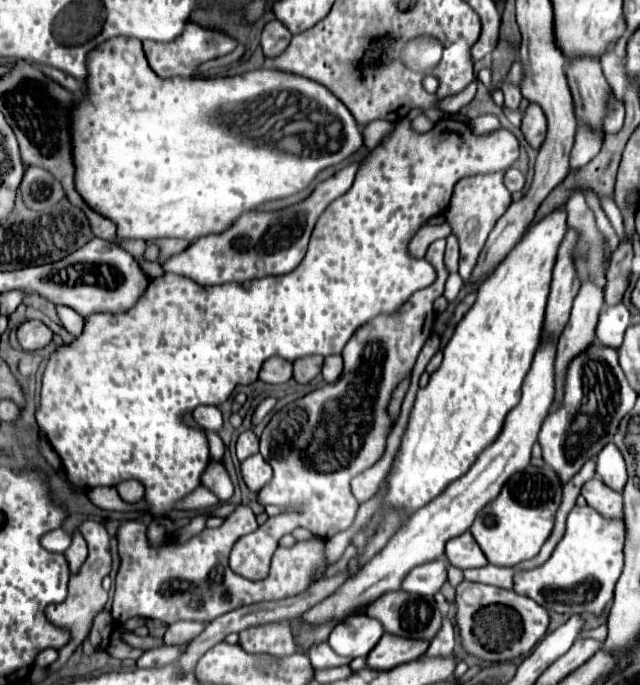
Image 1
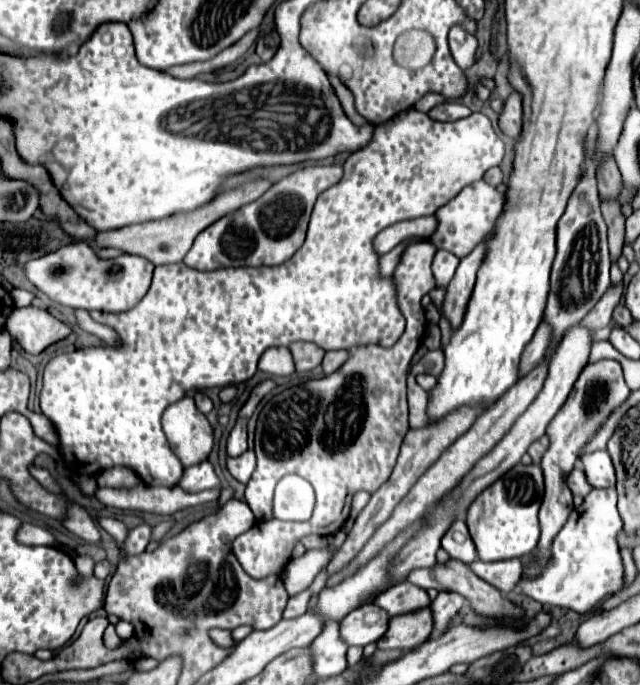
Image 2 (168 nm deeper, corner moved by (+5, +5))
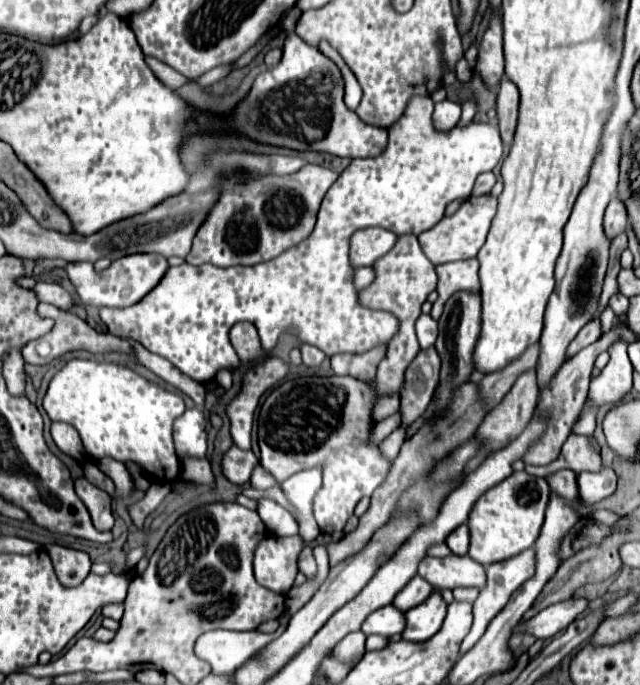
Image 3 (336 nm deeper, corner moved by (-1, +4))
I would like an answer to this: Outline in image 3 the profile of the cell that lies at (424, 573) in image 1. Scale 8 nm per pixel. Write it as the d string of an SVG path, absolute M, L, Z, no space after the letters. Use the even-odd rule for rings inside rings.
M449 555L443 559L425 557L419 565L419 575L429 581L435 589L455 589L455 587L485 587L485 567L473 561L469 555Z

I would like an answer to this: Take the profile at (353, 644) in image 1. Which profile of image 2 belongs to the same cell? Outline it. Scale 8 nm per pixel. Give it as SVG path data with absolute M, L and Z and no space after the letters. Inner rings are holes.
M365 604L365 606L355 608L341 620L341 638L349 646L367 646L369 642L377 642L387 632L387 628L389 628L389 614L379 606Z

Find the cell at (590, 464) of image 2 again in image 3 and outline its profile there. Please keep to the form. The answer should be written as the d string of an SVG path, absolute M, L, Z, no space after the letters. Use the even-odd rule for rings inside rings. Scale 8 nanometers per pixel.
M603 465L599 471L583 471L577 475L579 495L587 505L593 505L615 493L617 475L613 467Z

